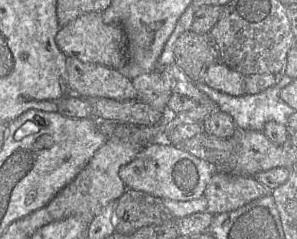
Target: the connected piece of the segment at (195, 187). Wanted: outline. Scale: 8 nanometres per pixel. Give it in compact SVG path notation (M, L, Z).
M165 141L146 145L134 160L121 167L119 171L127 189L174 201L190 201L202 197L213 174L213 166L210 163Z

